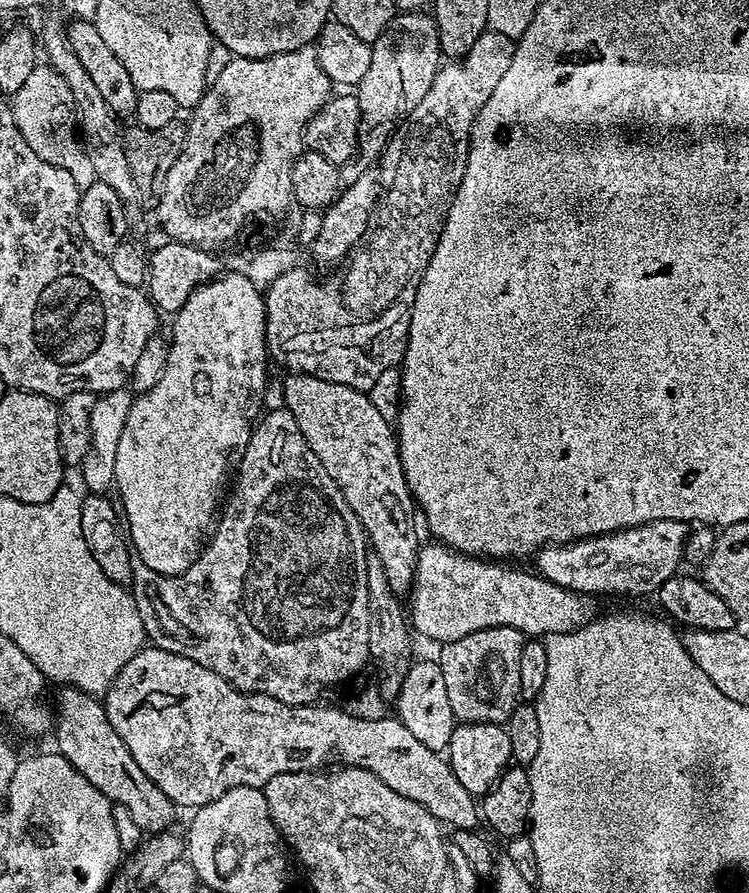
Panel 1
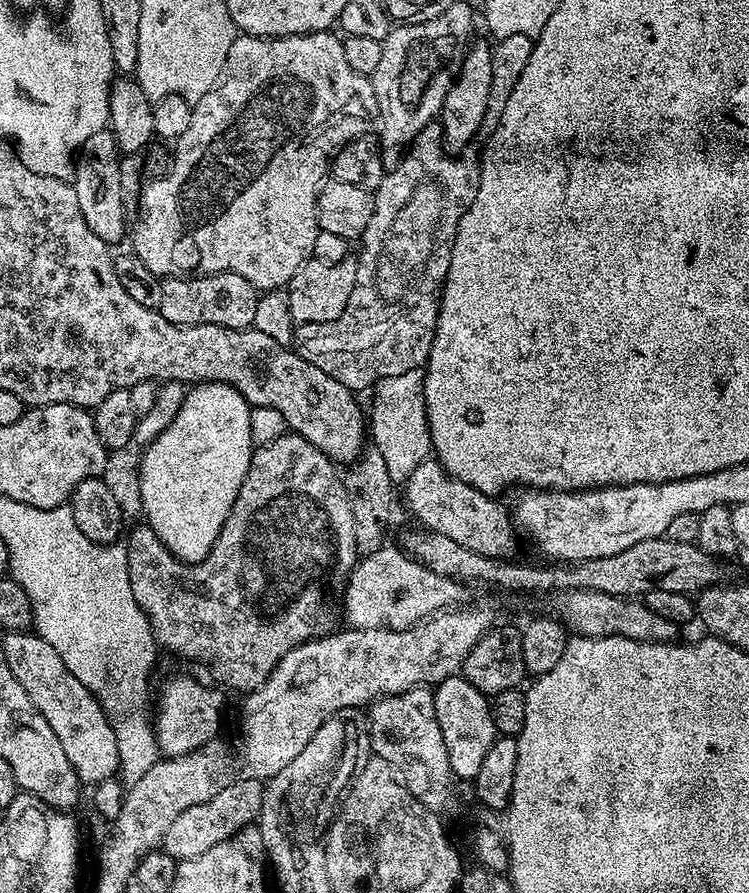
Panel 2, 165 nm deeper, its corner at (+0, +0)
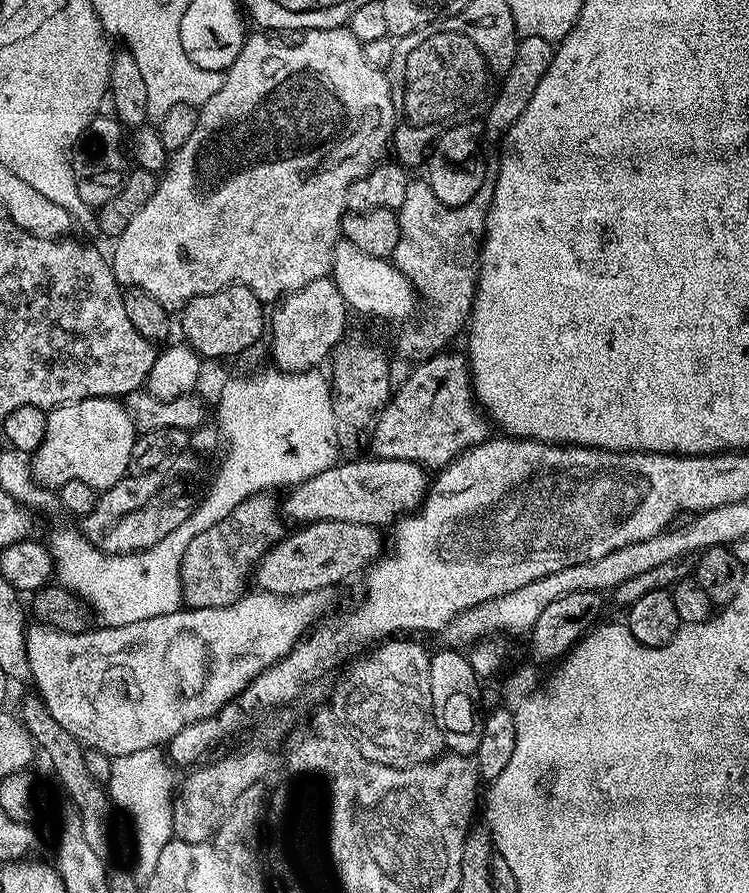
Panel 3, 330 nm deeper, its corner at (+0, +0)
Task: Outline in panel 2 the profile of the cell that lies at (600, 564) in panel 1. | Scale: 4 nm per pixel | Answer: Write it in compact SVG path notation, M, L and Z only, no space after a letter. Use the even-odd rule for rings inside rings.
M435 459L422 461L410 474L402 488L402 500L406 508L424 523L421 525L427 531L446 534L446 538L454 538L458 546L474 550L483 556L508 558L513 555L518 528L509 509L507 512L499 504L501 502L499 499L474 490L472 484L457 480Z

